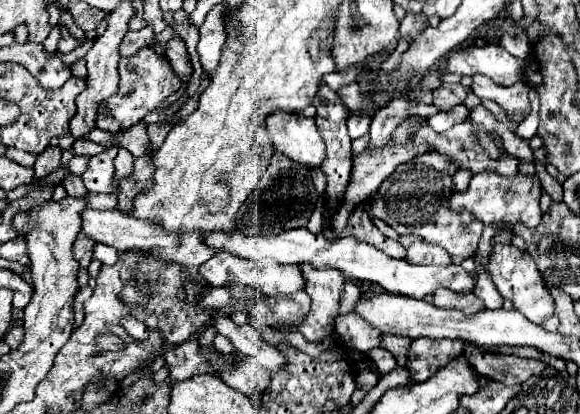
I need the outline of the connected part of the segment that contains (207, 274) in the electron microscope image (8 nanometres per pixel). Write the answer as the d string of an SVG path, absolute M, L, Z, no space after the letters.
M217 252L215 256L211 256L199 268L199 276L211 288L247 284L265 296L281 296L281 294L293 294L297 290L303 290L303 276L297 264L279 264L275 260L243 260L239 256L231 256L229 252Z

